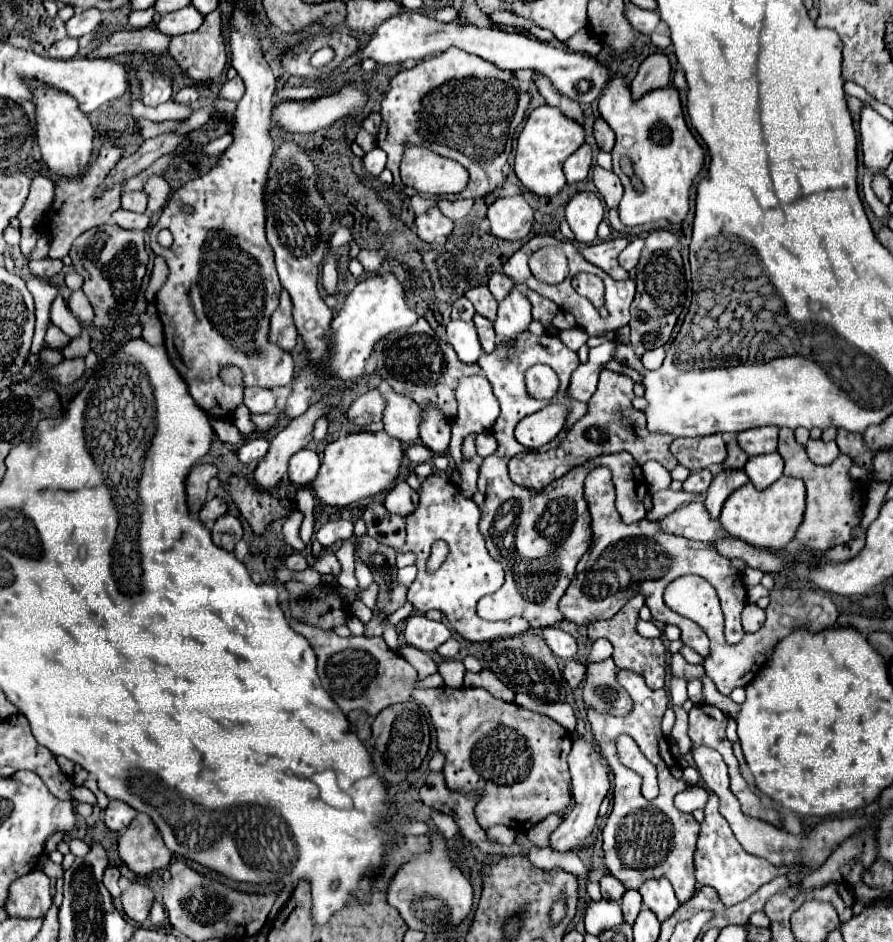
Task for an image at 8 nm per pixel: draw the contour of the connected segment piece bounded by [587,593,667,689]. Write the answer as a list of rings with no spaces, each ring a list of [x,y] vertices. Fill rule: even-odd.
[[[637,593],[631,601],[625,603],[625,607],[611,619],[605,619],[605,621],[595,621],[589,625],[587,633],[589,637],[595,641],[599,637],[605,637],[613,643],[613,661],[619,669],[631,669],[635,673],[639,673],[647,687],[649,689],[661,689],[663,683],[665,683],[665,665],[667,665],[667,659],[665,659],[665,645],[661,639],[645,639],[637,633],[637,621],[639,621],[639,609],[643,607],[645,603],[645,597],[641,597],[641,593]]]

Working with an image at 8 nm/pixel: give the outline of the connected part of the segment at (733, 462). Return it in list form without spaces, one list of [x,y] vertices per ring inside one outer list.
[[[733,439],[731,443],[727,443],[727,459],[721,463],[721,469],[743,469],[747,459],[747,453],[741,451],[737,441]]]

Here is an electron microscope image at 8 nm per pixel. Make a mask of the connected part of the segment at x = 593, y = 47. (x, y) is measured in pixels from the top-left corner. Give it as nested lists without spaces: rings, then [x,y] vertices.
[[[587,27],[577,31],[569,41],[565,41],[565,45],[577,53],[589,53],[589,55],[597,55],[601,51],[601,41],[597,41],[597,37],[593,37]]]

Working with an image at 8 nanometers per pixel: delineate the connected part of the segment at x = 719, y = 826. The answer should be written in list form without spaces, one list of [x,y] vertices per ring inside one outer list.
[[[709,795],[709,803],[705,807],[705,821],[701,823],[701,833],[699,833],[697,851],[695,851],[695,869],[697,869],[695,871],[697,883],[705,883],[705,885],[715,887],[723,905],[733,907],[733,905],[745,901],[747,897],[751,897],[761,885],[773,881],[775,877],[797,875],[801,871],[801,865],[791,865],[791,871],[787,871],[787,867],[771,865],[769,861],[753,857],[751,853],[747,853],[739,845],[739,841],[733,837],[733,831],[729,829],[729,823],[719,813],[717,797]]]

